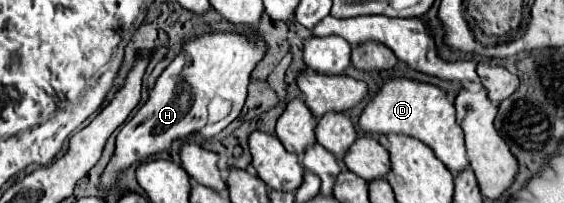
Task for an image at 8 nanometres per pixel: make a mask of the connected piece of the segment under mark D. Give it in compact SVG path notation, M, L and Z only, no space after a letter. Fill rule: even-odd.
M411 79L389 81L363 109L363 115L359 117L359 127L371 135L399 133L423 141L453 175L459 175L459 171L469 167L463 131L455 121L455 107L447 101L445 91L441 91L439 87Z

